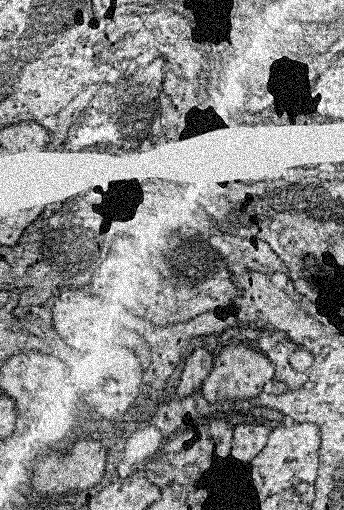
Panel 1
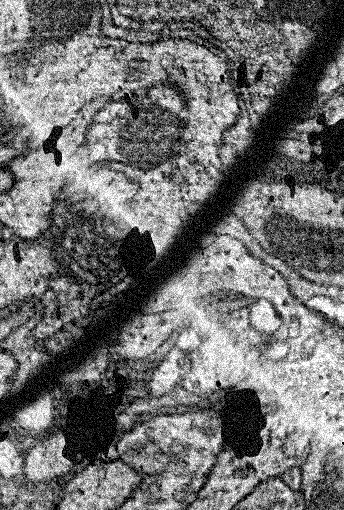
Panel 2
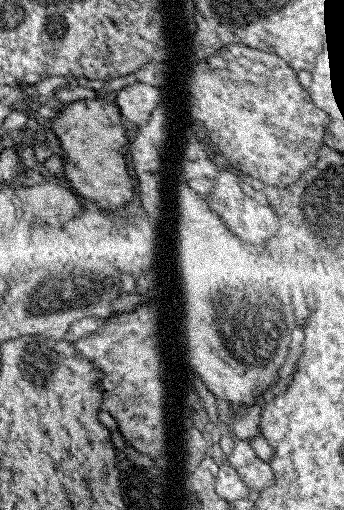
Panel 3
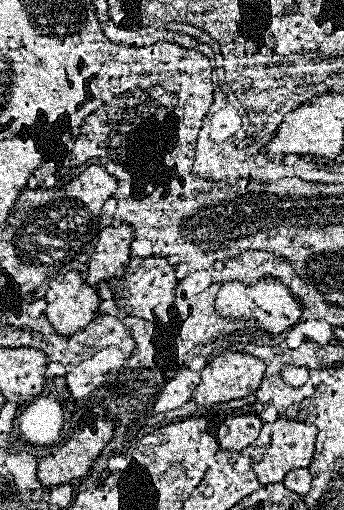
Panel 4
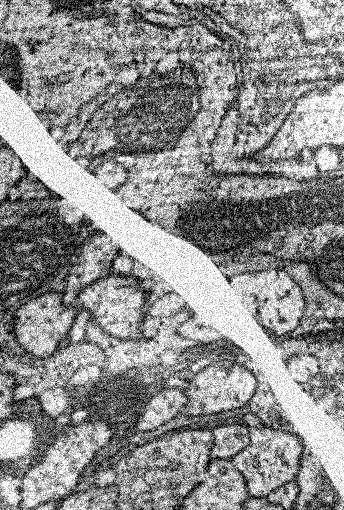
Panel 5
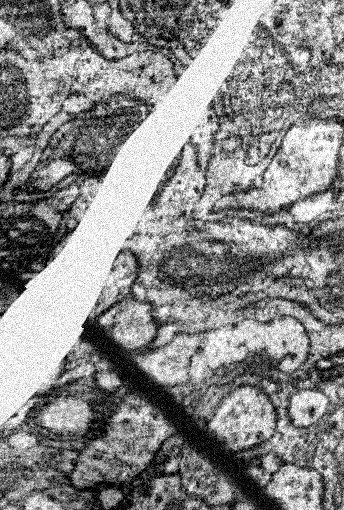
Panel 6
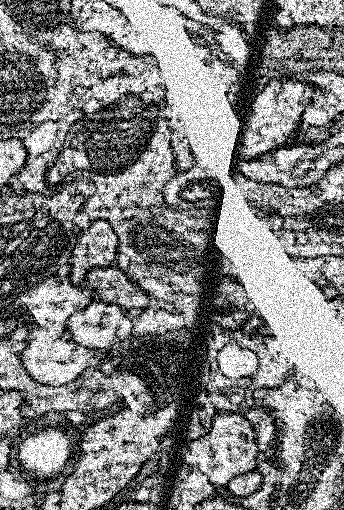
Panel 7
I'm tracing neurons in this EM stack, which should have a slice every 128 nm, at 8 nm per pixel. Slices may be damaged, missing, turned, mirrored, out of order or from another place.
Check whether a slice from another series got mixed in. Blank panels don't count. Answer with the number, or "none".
3

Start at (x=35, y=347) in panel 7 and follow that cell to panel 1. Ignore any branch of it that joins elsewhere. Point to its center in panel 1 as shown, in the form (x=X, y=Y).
(x=78, y=315)

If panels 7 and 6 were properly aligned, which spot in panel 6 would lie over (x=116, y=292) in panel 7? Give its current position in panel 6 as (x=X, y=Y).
(x=120, y=332)

